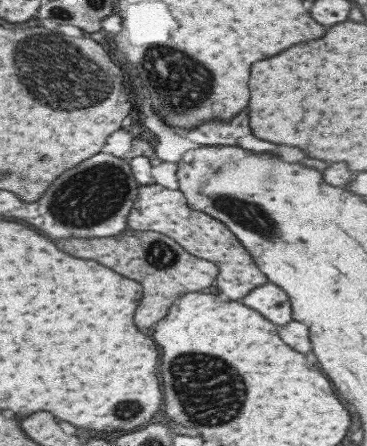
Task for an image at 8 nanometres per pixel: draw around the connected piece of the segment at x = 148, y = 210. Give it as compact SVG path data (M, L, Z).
M156 183L138 186L136 199L126 216L126 226L127 229L136 231L161 233L176 241L190 255L215 263L217 274L213 284L218 289L218 295L225 299L238 301L251 289L266 283L266 277L254 267L246 249L242 249L242 245L234 239L234 235L220 221L190 209L182 192L177 189L170 191Z

